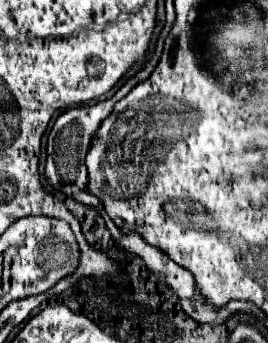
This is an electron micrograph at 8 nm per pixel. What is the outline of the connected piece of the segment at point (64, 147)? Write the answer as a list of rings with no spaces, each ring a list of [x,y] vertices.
[[[114,96],[114,98],[110,98],[110,100],[96,102],[96,104],[92,104],[92,106],[68,108],[66,112],[62,112],[62,114],[56,118],[56,122],[54,122],[52,130],[50,130],[48,148],[46,148],[46,154],[48,154],[48,156],[46,156],[46,178],[48,178],[48,182],[50,182],[56,190],[64,192],[66,196],[76,198],[76,200],[82,202],[82,204],[94,206],[94,208],[100,212],[100,216],[104,218],[104,222],[106,222],[106,226],[108,226],[108,230],[110,230],[112,240],[116,240],[116,230],[120,230],[120,228],[118,228],[118,226],[112,222],[112,218],[106,214],[102,200],[100,200],[98,196],[92,196],[90,192],[86,192],[86,186],[88,186],[88,170],[86,170],[84,158],[86,158],[88,148],[92,146],[92,140],[94,140],[96,130],[98,130],[100,124],[112,114],[112,108],[114,108],[116,102],[118,102],[118,98]]]

